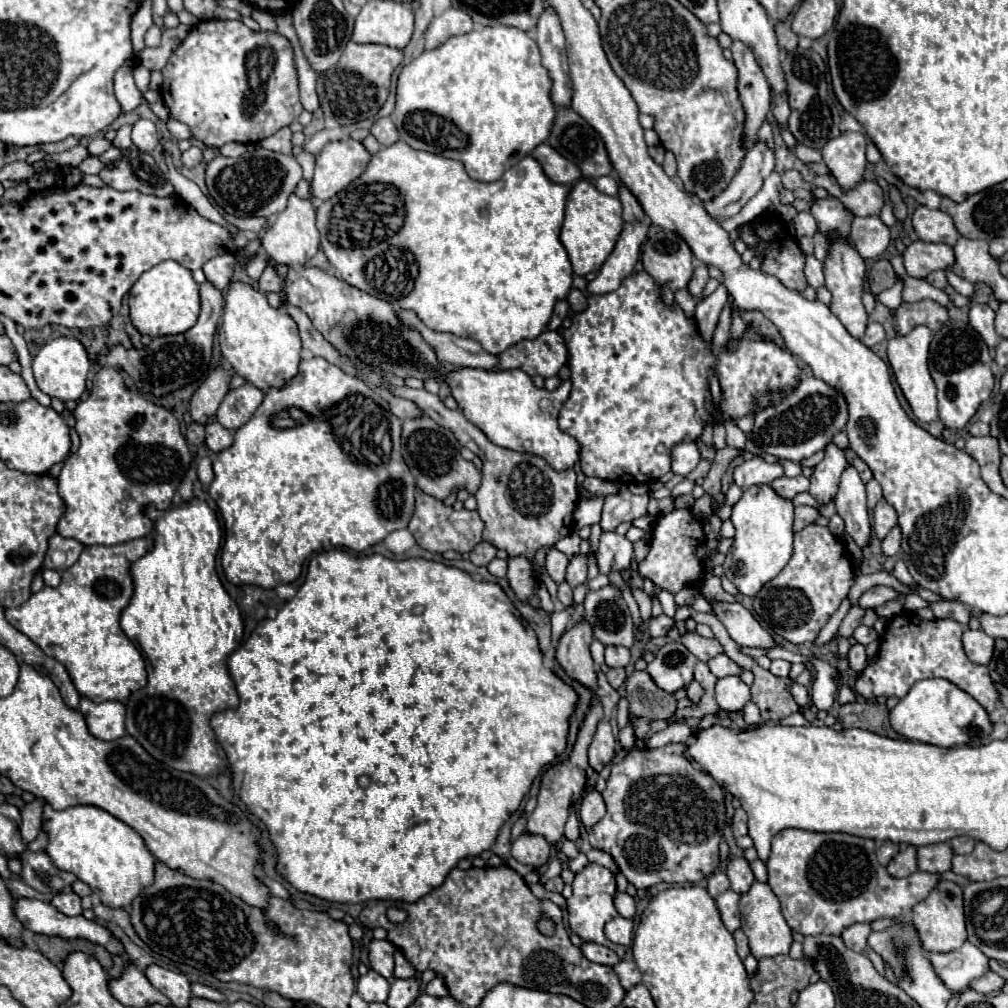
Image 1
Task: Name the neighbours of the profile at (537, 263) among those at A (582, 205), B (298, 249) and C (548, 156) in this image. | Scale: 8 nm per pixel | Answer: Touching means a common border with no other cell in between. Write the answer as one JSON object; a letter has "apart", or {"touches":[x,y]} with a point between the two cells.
{"A":{"touches":[560,231]},"B":{"touches":[317,228]},"C":{"touches":[545,174]}}

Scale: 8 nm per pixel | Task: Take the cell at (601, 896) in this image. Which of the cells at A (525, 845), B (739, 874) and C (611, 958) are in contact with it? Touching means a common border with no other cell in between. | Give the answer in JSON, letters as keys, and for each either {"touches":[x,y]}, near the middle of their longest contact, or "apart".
{"A":"apart","B":"apart","C":{"touches":[605,946]}}

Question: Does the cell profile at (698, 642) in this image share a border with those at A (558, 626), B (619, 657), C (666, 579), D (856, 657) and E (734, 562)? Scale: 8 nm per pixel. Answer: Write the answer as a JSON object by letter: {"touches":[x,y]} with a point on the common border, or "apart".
{"A":"apart","B":"apart","C":"apart","D":"apart","E":"apart"}

